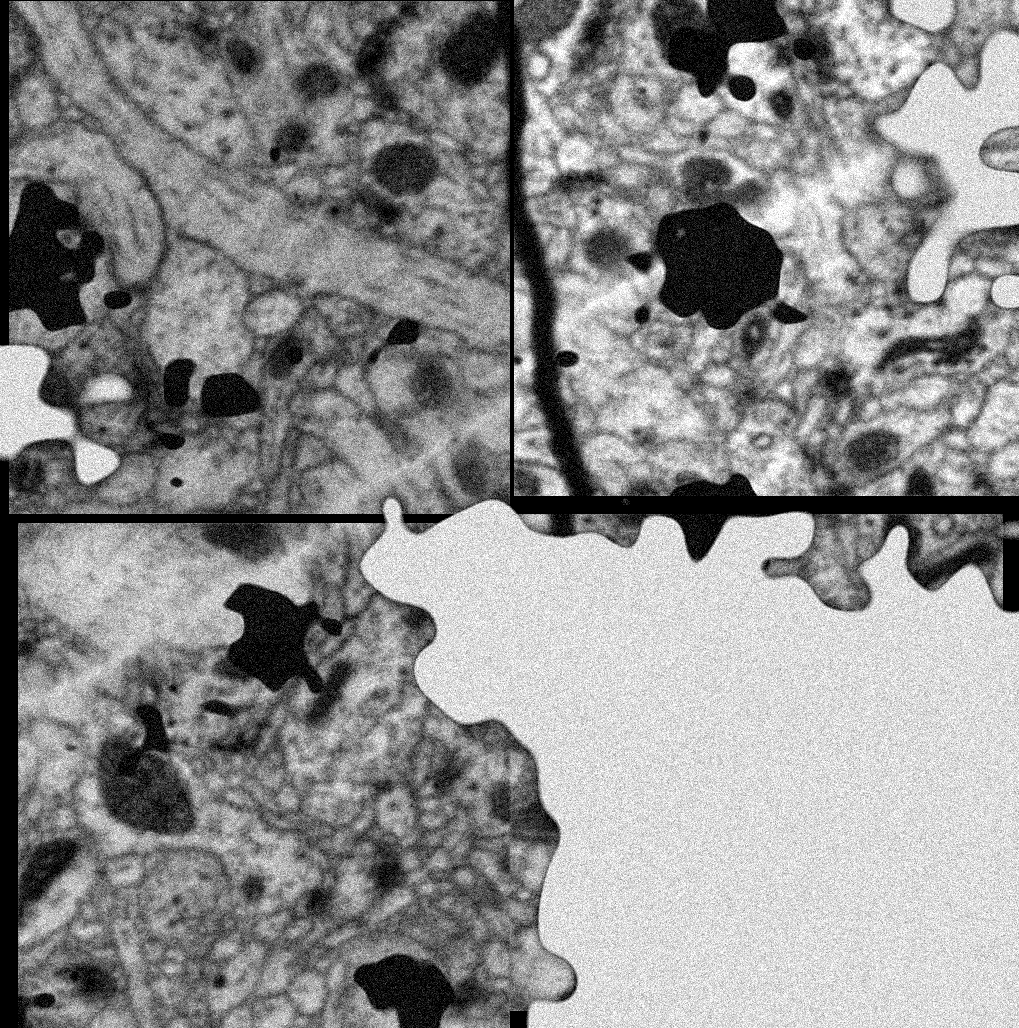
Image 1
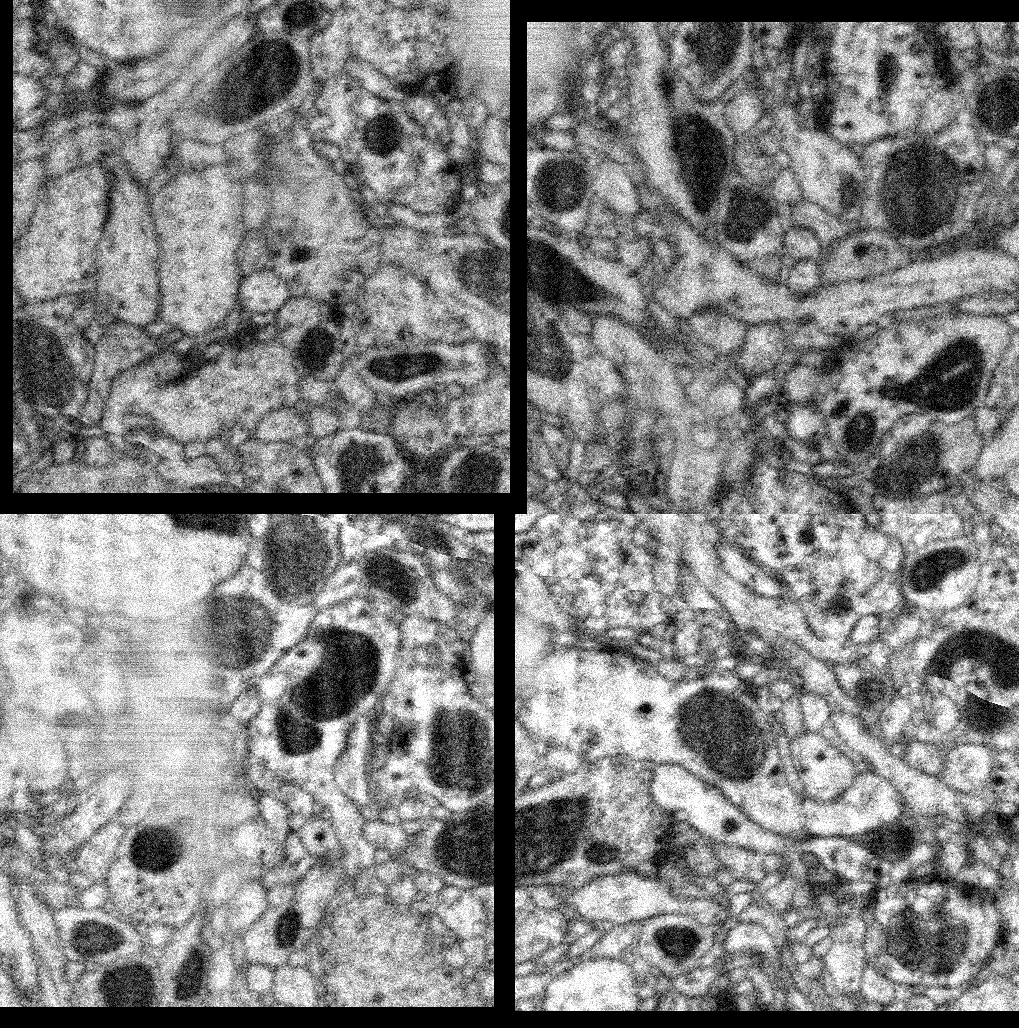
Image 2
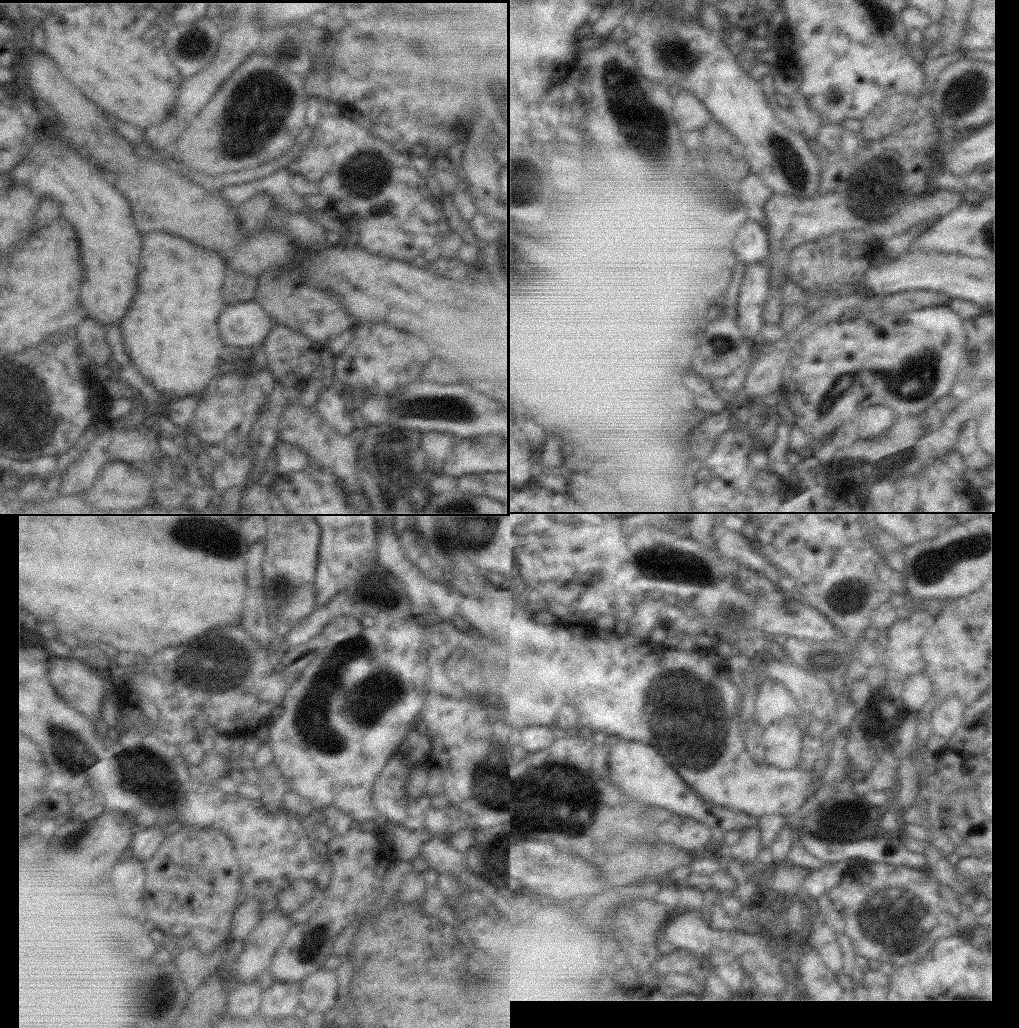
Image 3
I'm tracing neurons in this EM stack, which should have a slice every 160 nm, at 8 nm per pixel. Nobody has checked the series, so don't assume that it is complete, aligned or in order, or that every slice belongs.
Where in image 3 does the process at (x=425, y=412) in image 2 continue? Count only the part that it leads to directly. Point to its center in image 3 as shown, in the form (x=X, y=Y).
(x=485, y=454)

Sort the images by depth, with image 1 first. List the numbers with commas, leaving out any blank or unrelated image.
1, 3, 2

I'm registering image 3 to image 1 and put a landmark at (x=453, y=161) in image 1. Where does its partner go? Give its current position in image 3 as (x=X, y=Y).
(x=409, y=166)

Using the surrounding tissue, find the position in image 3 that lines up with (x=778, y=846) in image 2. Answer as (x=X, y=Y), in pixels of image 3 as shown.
(x=744, y=821)

